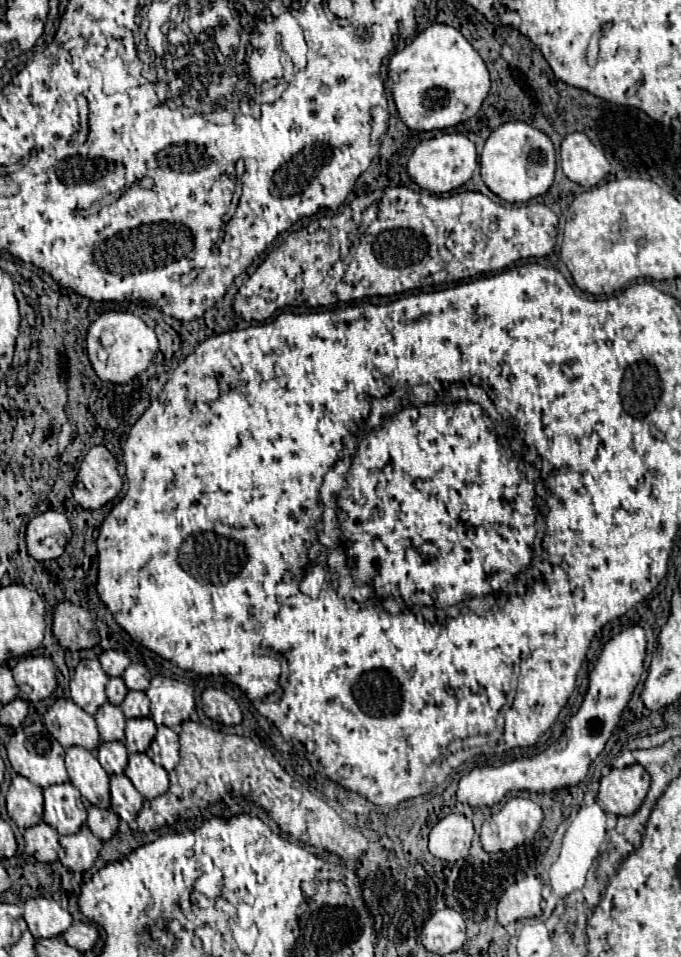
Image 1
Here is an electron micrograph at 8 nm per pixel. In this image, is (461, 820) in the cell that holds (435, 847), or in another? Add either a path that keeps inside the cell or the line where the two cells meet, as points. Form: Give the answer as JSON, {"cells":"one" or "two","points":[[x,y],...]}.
{"cells":"one","points":[[450,832]]}

